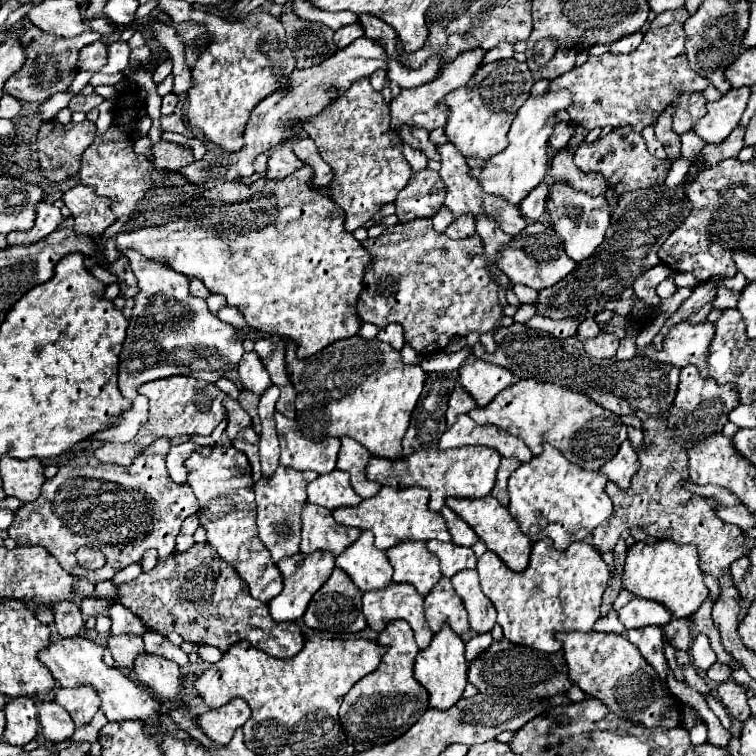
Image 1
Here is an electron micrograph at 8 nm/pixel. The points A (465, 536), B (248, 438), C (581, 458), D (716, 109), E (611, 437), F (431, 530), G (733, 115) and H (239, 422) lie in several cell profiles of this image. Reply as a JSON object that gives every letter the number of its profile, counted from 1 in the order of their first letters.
{"A":1,"B":2,"C":3,"D":4,"E":3,"F":5,"G":4,"H":6}

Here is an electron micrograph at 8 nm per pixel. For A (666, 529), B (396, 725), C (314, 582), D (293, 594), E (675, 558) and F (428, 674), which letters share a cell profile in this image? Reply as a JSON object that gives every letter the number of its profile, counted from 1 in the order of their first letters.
{"A":1,"B":2,"C":3,"D":3,"E":4,"F":5}

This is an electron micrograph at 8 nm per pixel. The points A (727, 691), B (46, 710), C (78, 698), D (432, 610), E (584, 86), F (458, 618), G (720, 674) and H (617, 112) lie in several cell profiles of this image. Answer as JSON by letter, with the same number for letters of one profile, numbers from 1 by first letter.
{"A":1,"B":2,"C":3,"D":4,"E":5,"F":4,"G":6,"H":5}

